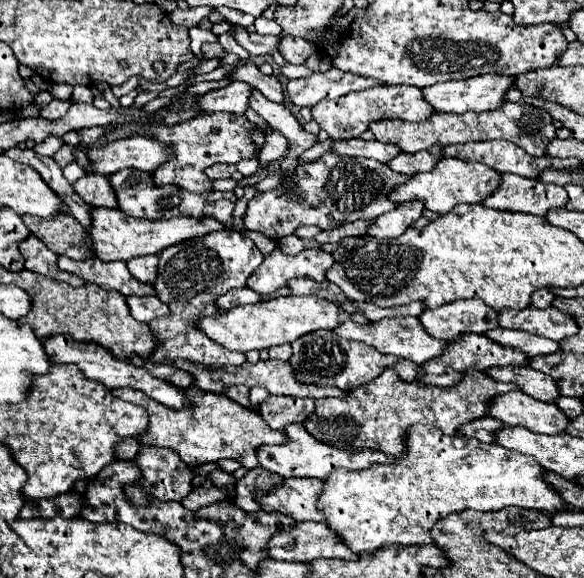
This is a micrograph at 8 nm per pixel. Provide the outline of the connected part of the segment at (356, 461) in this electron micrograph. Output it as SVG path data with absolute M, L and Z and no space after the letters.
M301 424L295 426L287 426L285 430L287 442L285 444L273 444L273 446L261 446L261 450L257 450L257 460L259 464L273 472L279 474L283 478L291 478L291 476L301 476L301 478L319 478L325 480L333 470L337 468L349 468L349 470L361 470L361 468L369 468L371 464L377 462L393 462L395 458L385 456L383 452L375 452L375 450L357 450L357 448L347 448L347 450L339 450L335 446L327 446L319 440L315 440L313 436L307 434L307 430Z

